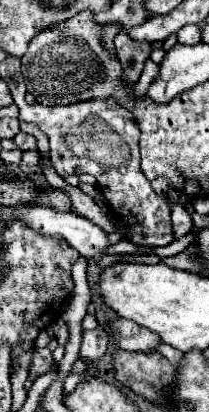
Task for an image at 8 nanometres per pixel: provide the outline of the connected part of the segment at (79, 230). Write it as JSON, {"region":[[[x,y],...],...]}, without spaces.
{"region":[[[28,206],[22,208],[20,220],[38,234],[62,236],[84,258],[92,258],[110,246],[108,234],[102,228],[72,212],[58,212],[46,206]]]}

